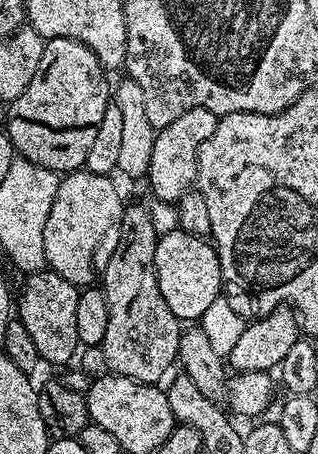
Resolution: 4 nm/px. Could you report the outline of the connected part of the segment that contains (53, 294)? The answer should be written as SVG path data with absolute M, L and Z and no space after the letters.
M50 270L30 273L26 277L23 289L17 292L17 319L22 322L29 335L33 338L33 343L37 348L40 361L51 364L67 364L75 356L75 351L81 348L77 338L77 298L80 289L76 285L70 284L61 274Z

